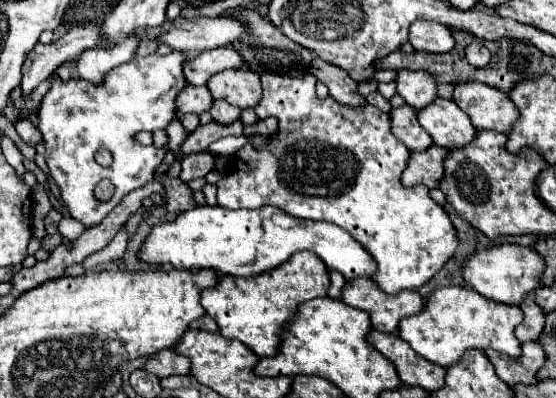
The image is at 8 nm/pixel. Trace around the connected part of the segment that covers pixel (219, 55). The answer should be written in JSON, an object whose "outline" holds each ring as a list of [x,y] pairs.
{"outline":[[[214,48],[200,52],[194,60],[184,66],[184,74],[188,78],[188,84],[202,86],[208,82],[210,76],[222,72],[222,70],[240,70],[244,68],[244,60],[234,48]]]}

